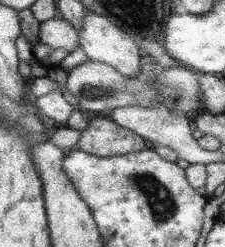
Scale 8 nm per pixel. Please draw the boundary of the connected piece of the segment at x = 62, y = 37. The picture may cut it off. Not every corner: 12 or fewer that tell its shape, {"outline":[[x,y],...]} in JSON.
{"outline":[[59,16],[40,22],[39,42],[77,47],[77,30]]}

